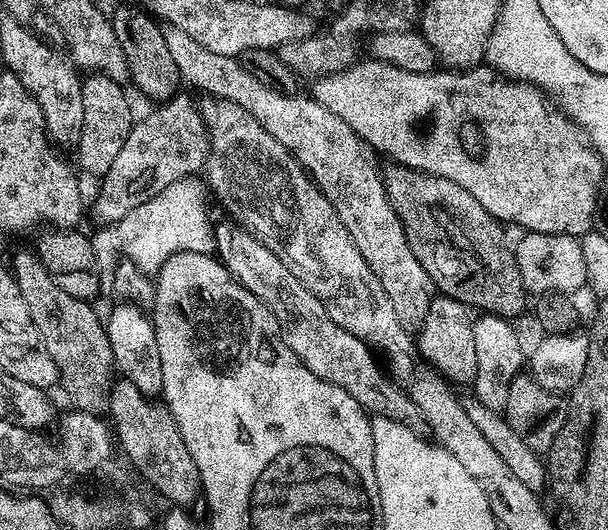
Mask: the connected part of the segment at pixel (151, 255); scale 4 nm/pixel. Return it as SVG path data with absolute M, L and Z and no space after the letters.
M195 179L179 180L170 185L162 194L142 202L126 218L122 218L111 229L116 244L108 240L104 232L91 237L92 249L96 255L96 270L101 274L110 274L116 268L118 253L133 260L141 270L149 274L159 273L160 268L176 252L213 251L213 223L208 222L208 214L202 204L200 188Z

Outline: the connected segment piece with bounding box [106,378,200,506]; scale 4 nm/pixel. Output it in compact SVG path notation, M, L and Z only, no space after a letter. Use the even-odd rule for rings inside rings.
M118 380L109 391L106 416L114 429L120 452L151 489L156 488L164 497L172 500L171 503L187 505L198 494L200 475L194 458L190 458L190 450L186 450L186 442L182 442L182 434L167 404L142 393L130 380Z

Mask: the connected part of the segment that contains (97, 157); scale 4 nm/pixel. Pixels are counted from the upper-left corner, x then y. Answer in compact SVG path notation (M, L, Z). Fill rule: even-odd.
M93 71L81 79L82 86L82 134L74 146L80 164L95 178L102 178L110 170L114 158L122 150L122 142L132 129L129 93L118 83L106 78L103 72Z

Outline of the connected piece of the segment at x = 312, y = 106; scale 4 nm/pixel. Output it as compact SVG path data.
M169 26L164 28L164 44L170 49L169 56L174 58L174 66L178 66L178 74L187 87L189 84L192 88L201 88L212 96L220 95L221 101L242 106L242 110L246 110L246 114L250 114L254 122L264 127L266 134L270 134L270 138L286 146L286 150L292 153L293 158L311 176L313 184L330 202L330 206L334 206L342 226L346 226L350 238L354 238L354 246L358 246L358 254L366 258L366 266L370 266L378 282L382 282L382 290L386 290L386 298L390 298L394 306L394 314L398 314L398 322L402 322L402 326L409 330L419 329L426 318L426 310L430 310L434 285L432 279L426 274L422 262L414 258L414 250L410 250L410 242L406 238L403 222L398 218L384 189L382 168L381 165L376 165L378 156L374 149L365 140L360 139L360 135L353 128L346 126L342 118L330 114L330 110L326 110L326 106L322 106L317 100L313 100L311 95L287 96L286 93L263 84L268 82L261 79L251 67L243 68L237 57L214 54L213 51L206 50L205 47L194 42L194 39L184 34L182 30Z

